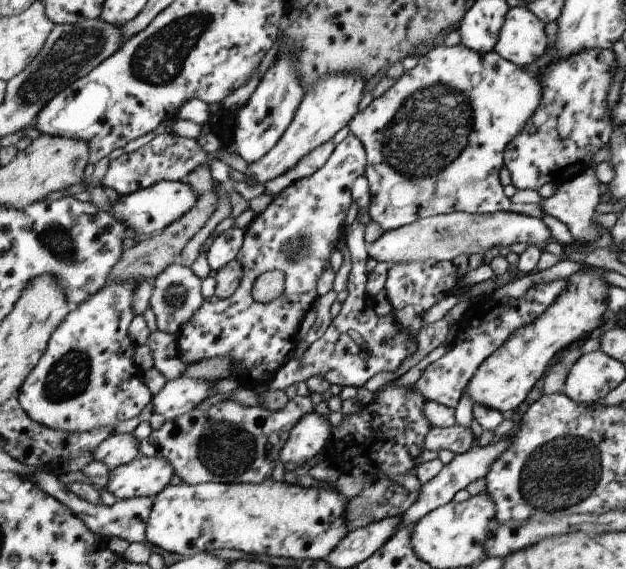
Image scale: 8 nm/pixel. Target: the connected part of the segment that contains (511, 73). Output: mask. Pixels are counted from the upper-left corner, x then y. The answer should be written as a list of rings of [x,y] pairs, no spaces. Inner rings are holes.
[[[460,42],[455,46],[437,45],[427,54],[419,58],[418,63],[412,69],[404,71],[397,79],[395,86],[390,88],[381,96],[374,100],[348,124],[351,133],[361,139],[366,148],[368,156],[367,172],[365,177],[370,189],[370,204],[368,214],[370,218],[377,222],[385,231],[394,231],[402,226],[414,223],[417,219],[424,219],[442,215],[445,213],[454,213],[463,211],[468,213],[489,214],[496,212],[512,212],[515,208],[513,200],[509,200],[505,194],[505,187],[497,176],[505,165],[505,150],[513,138],[522,134],[527,123],[535,116],[541,106],[542,100],[542,77],[539,72],[532,73],[522,65],[515,64],[514,61],[508,61],[506,57],[499,54],[496,50],[491,52],[477,52],[467,48],[467,45]]]

